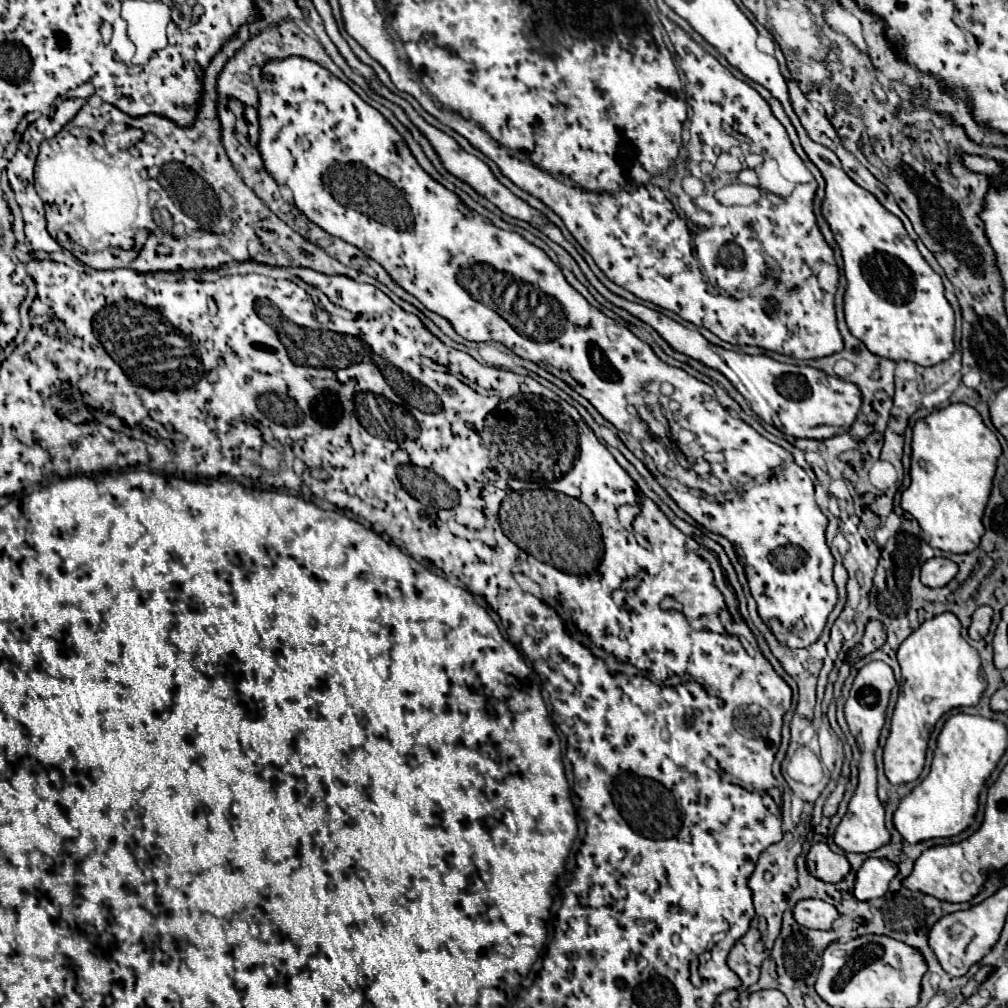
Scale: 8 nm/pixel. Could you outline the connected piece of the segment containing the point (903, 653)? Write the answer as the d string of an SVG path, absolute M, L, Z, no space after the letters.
M952 613L924 621L898 649L902 669L900 695L892 715L890 735L884 747L884 771L892 785L920 777L926 763L926 749L936 721L956 707L978 705L986 681L982 677L980 655L960 635L960 621Z

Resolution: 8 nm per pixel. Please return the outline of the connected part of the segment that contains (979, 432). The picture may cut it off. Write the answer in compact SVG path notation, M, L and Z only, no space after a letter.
M948 405L914 425L912 483L902 493L902 509L918 521L924 541L930 547L950 553L970 553L980 545L984 533L982 515L1000 455L1002 447L996 435L970 405Z

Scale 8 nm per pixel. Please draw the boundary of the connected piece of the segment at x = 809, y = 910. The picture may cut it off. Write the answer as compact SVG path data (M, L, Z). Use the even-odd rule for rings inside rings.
M804 899L796 903L794 919L806 929L830 929L838 919L838 911L822 899Z

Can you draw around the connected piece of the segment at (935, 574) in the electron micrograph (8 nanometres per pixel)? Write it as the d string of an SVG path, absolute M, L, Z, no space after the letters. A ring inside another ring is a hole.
M934 557L934 559L928 559L922 567L922 583L926 587L944 587L946 583L950 583L958 573L958 565L950 559L944 559L944 557Z

